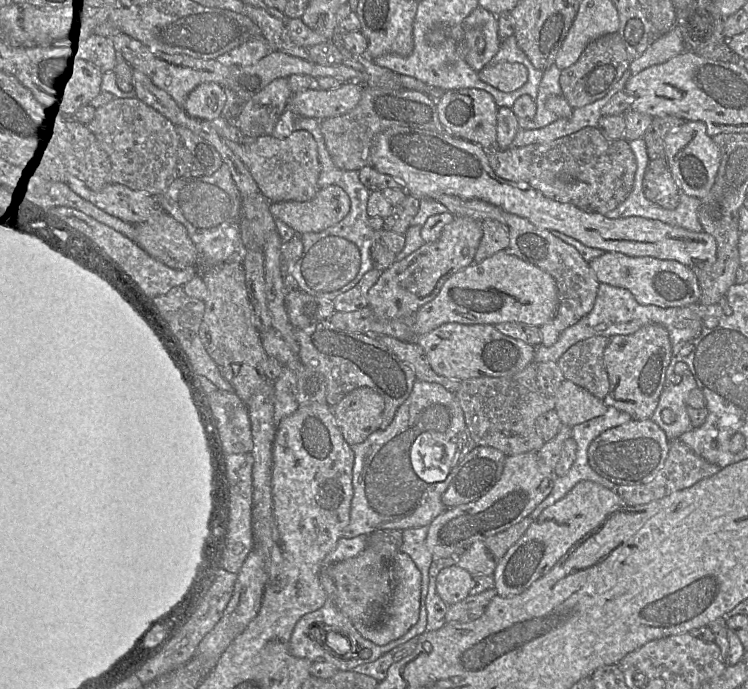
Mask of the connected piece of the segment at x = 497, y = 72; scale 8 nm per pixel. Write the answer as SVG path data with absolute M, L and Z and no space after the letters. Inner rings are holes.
M517 62L489 63L478 72L478 77L482 82L508 93L525 84L528 71L523 64Z

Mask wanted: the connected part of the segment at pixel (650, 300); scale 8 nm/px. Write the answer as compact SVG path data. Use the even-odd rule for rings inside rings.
M605 252L588 262L599 283L625 288L641 305L662 308L683 307L699 303L700 287L694 271L676 260L651 256L628 256L620 252Z

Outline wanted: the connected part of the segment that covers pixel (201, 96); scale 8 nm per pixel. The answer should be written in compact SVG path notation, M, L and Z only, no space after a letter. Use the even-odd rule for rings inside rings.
M207 82L198 85L190 92L183 108L193 118L217 121L222 117L225 103L224 88L220 84Z

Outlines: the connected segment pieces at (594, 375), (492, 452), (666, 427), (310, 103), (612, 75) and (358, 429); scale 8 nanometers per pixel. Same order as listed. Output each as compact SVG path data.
M593 336L572 345L557 361L566 380L603 400L609 391L604 350L610 338Z
M476 446L458 465L458 472L442 495L446 508L468 504L484 495L500 479L505 455L488 446Z
M689 371L681 377L680 384L664 386L651 416L651 420L665 432L669 441L678 439L693 428L687 412L687 398L689 393L697 388L697 384Z
M345 82L339 88L322 90L312 86L293 93L286 109L297 115L319 121L340 116L353 110L359 103L364 86L356 82Z
M616 32L601 36L586 46L574 64L561 70L559 76L561 95L572 108L591 104L610 91L629 69L629 64L629 57L620 35Z
M368 387L352 390L332 407L335 423L350 446L380 429L383 410L382 396Z

